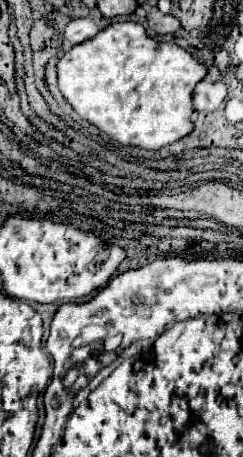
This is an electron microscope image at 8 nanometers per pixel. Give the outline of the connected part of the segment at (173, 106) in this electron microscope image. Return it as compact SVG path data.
M122 21L74 45L58 61L58 85L74 111L122 145L162 149L192 129L192 91L208 67L176 43L154 41L140 23Z

